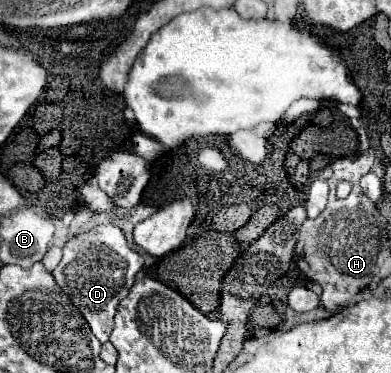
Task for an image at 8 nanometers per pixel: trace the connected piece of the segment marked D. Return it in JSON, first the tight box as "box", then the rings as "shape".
{"box":[54,224,142,344],"shape":[[[102,224],[86,234],[72,238],[64,246],[64,256],[54,270],[58,286],[70,296],[74,306],[90,324],[94,336],[104,344],[114,326],[114,314],[122,298],[128,296],[136,272],[142,268],[142,256],[126,244],[122,230],[114,224]]]}

